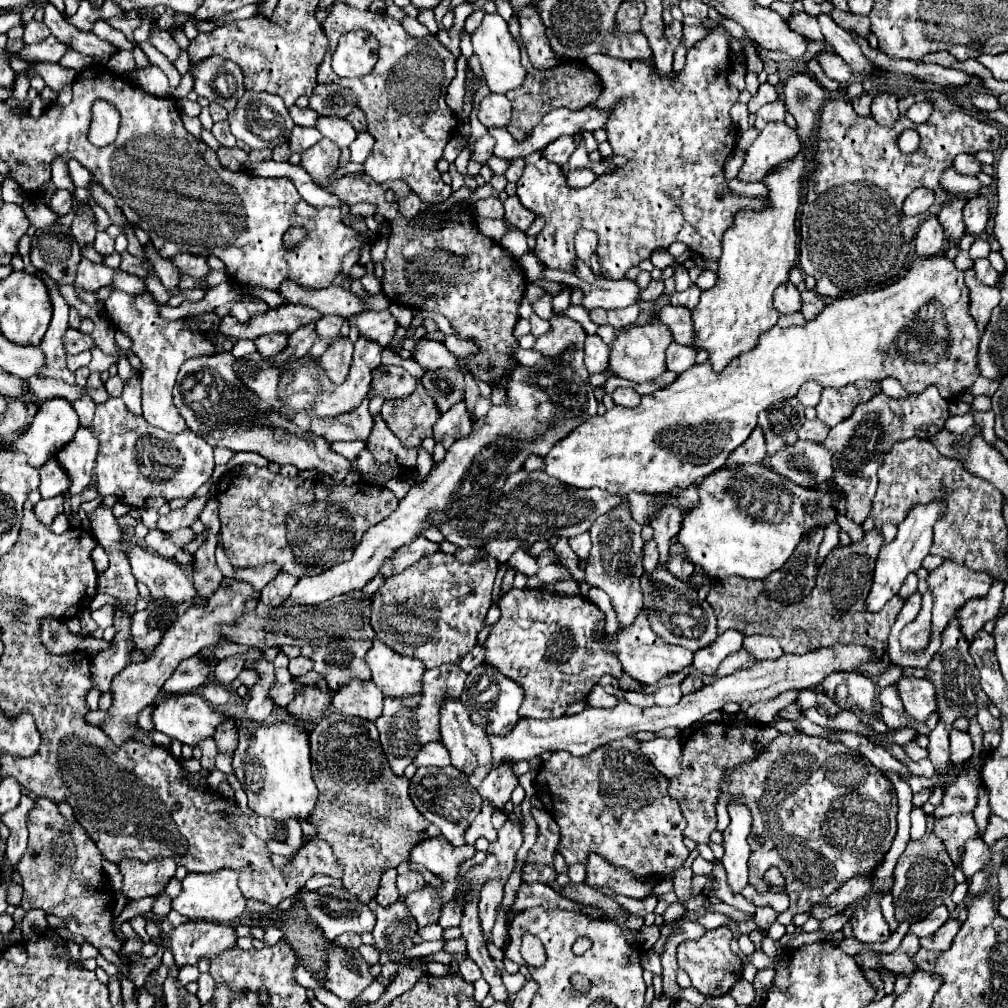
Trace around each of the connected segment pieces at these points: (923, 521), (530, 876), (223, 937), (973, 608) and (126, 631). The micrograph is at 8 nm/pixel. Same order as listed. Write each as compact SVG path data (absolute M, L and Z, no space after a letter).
M940 502L924 504L924 506L920 504L920 506L912 508L912 512L908 512L906 520L900 522L898 536L894 538L894 542L882 546L878 552L878 560L876 560L876 566L872 572L872 588L870 588L870 594L866 596L866 602L864 602L866 612L880 612L884 608L884 604L892 596L896 596L896 592L904 584L906 576L922 566L922 560L930 554L932 526L942 514L944 514L944 504L940 504Z
M532 808L532 818L538 824L538 838L536 844L530 848L524 866L522 866L522 880L524 882L542 882L542 884L552 884L556 880L556 870L554 870L554 852L556 844L560 840L556 822L544 808Z
M184 922L168 936L160 932L158 946L170 948L178 966L196 964L200 958L216 956L236 944L236 932L226 924Z
M994 580L984 600L970 600L958 614L960 632L970 644L974 642L974 634L982 630L988 620L994 620L998 616L1002 604L1002 592L1004 592L1004 584L1000 584L1000 580Z
M116 612L114 616L114 628L118 630L112 646L104 652L98 652L90 656L90 670L92 670L92 686L100 692L106 694L110 690L112 676L120 672L122 668L128 666L130 654L134 650L130 642L130 616Z

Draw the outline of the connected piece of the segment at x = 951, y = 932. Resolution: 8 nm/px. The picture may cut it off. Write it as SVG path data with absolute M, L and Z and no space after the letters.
M950 918L942 928L938 928L934 932L934 936L920 938L920 946L926 948L926 950L938 950L938 952L940 950L948 950L950 944L952 944L952 940L954 940L954 936L960 930L960 926L962 926L962 922L958 918Z

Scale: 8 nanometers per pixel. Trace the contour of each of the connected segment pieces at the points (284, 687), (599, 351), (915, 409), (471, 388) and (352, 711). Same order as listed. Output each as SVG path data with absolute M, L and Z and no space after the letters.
M288 682L288 684L274 684L270 690L268 690L268 696L272 698L272 702L276 706L288 706L288 702L294 698L294 692L296 690L302 690L306 688L304 684L296 684L296 682Z
M586 336L584 342L584 364L590 374L606 372L608 368L608 346L600 340L600 336Z
M926 388L922 394L914 394L902 400L888 398L886 394L876 394L872 400L860 404L848 420L842 420L840 424L836 424L836 428L830 430L828 438L822 444L834 450L834 480L846 492L846 516L852 522L862 526L864 520L870 516L870 504L878 484L876 470L884 452L888 452L888 448L892 448L892 444L900 440L908 440L914 436L934 436L944 428L948 414L948 402L938 394L938 388Z
M462 370L464 374L466 374L466 382L468 382L468 388L466 388L466 404L468 404L468 408L470 408L470 412L472 412L472 408L474 408L474 404L476 404L476 400L478 400L478 396L480 396L480 390L478 390L478 386L476 386L476 382L468 376L468 372L466 370Z
M350 680L350 684L340 688L332 698L332 706L342 714L358 716L370 722L376 722L376 718L382 716L382 702L384 694L380 692L380 688L376 688L376 684L372 684L372 680Z

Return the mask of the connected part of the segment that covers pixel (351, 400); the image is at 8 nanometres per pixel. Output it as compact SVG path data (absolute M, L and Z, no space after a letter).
M360 336L358 338L358 342L354 344L354 360L352 360L352 366L350 366L350 374L348 374L348 378L346 378L346 382L342 384L342 386L336 386L336 384L332 384L332 382L322 382L322 388L320 388L320 396L318 396L318 400L316 400L316 404L310 408L310 410L306 410L306 412L294 412L294 414L288 414L286 418L288 420L294 420L294 424L298 424L298 426L302 426L304 430L308 430L308 424L310 424L310 420L312 418L316 418L316 416L338 416L338 414L344 414L344 412L350 412L350 410L354 410L354 408L358 408L360 406L360 402L366 398L366 394L368 394L368 388L370 388L370 382L372 382L372 372L380 366L380 360L382 360L382 348L376 344L376 342L372 342L372 340L368 340L366 336Z

